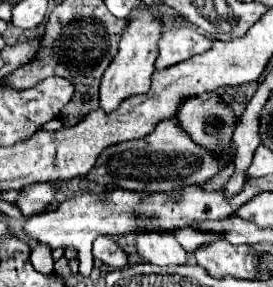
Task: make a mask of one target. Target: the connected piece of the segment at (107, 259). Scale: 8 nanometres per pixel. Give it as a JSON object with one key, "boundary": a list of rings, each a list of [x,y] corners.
{"boundary":[[[96,238],[92,254],[110,270],[126,268],[130,260],[130,254],[116,240],[110,240],[110,238]]]}

